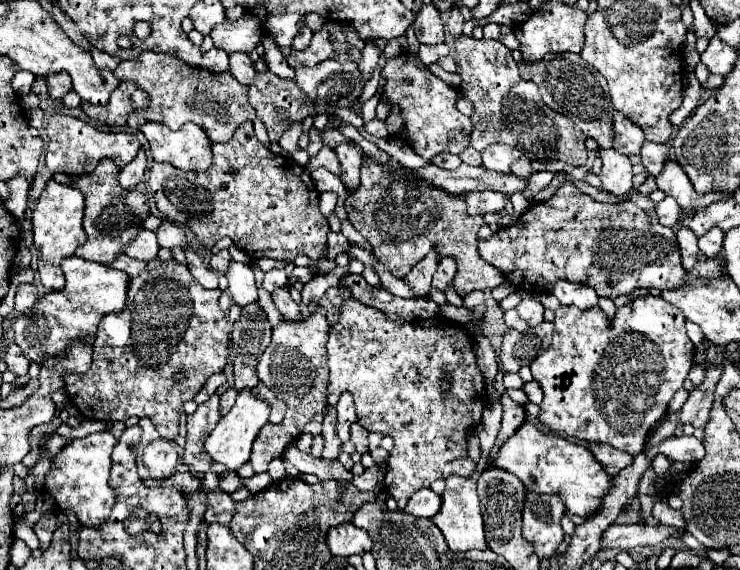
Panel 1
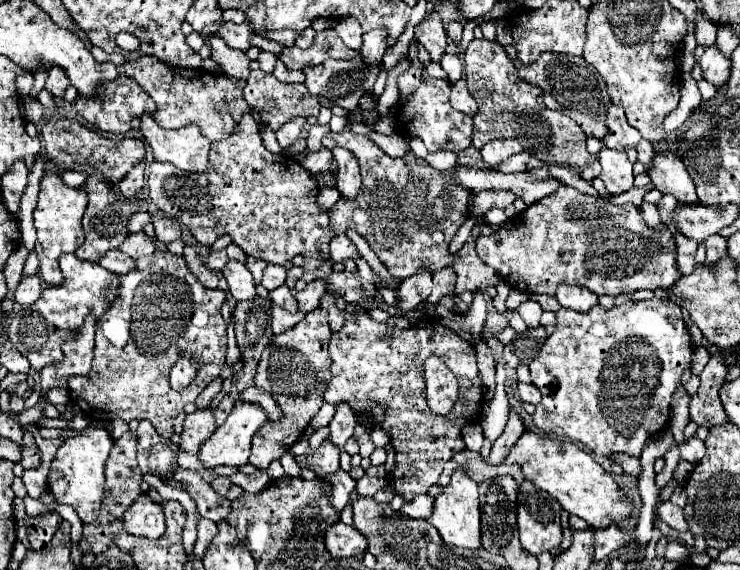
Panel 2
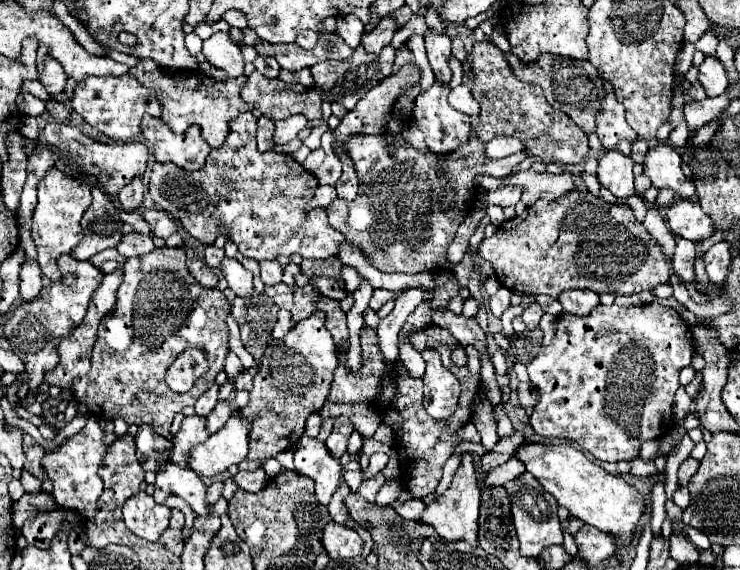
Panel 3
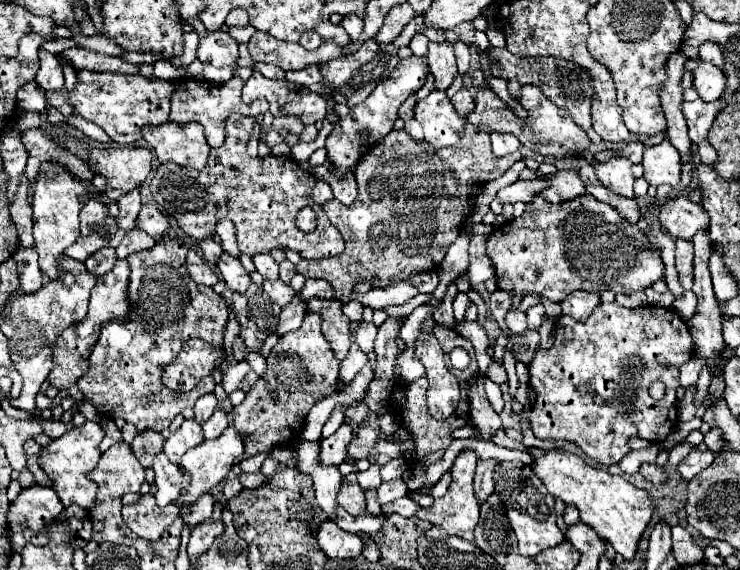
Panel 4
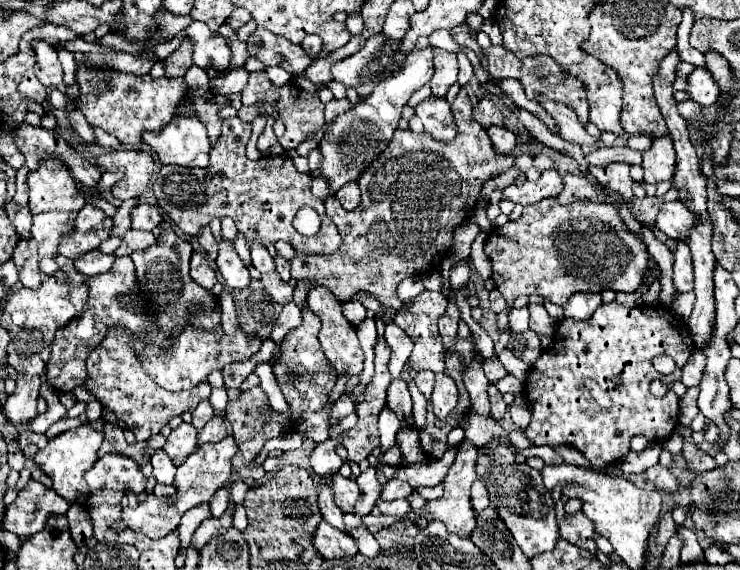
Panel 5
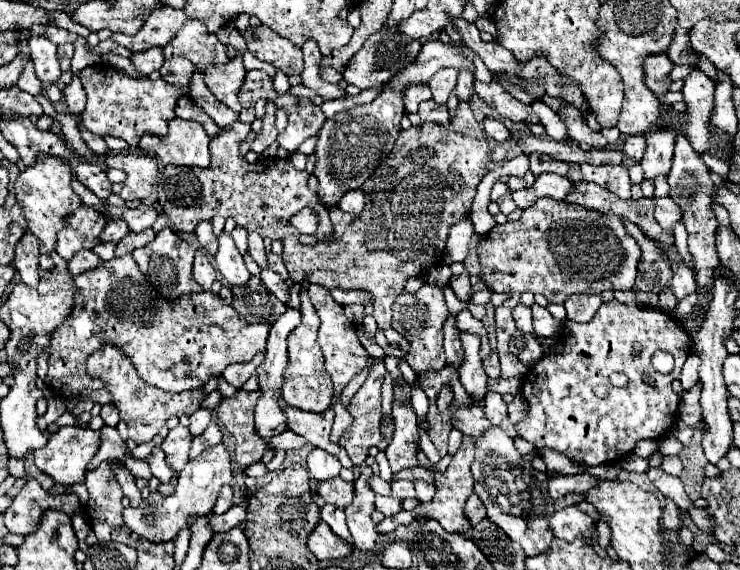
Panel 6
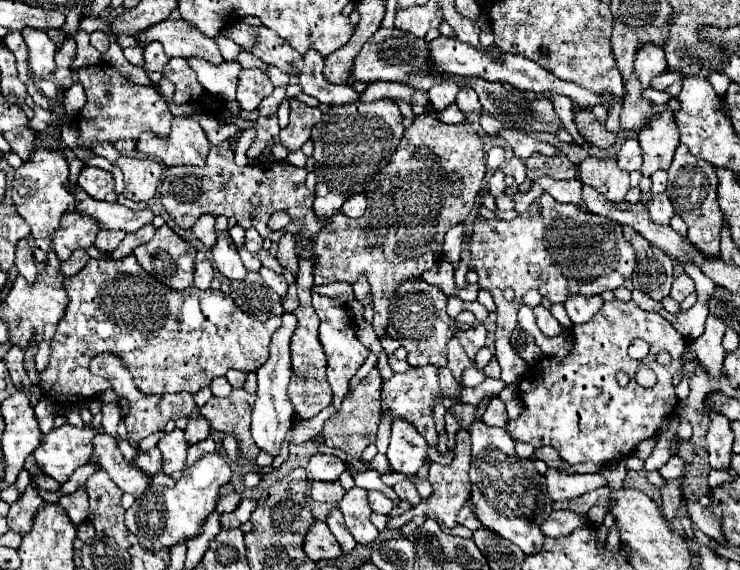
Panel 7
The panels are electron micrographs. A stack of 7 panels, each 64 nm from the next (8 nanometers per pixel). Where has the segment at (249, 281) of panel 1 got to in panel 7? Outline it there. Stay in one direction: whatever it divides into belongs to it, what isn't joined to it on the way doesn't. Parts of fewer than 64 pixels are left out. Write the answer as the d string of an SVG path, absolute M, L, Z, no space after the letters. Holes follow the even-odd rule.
M218 232L218 240L216 240L216 248L212 248L212 256L216 262L216 268L220 270L220 274L228 280L244 280L248 270L240 260L238 248L232 242L228 232Z

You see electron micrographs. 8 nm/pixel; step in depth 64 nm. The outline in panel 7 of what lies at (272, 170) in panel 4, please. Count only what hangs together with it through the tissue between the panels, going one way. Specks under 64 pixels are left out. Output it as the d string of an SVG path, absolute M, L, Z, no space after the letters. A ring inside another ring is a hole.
M224 140L218 146L210 148L206 166L170 166L164 170L162 184L160 184L160 202L170 218L184 230L192 228L194 222L202 214L224 214L234 216L242 228L256 228L262 238L270 238L278 242L282 230L270 230L268 220L274 212L286 212L296 220L296 232L302 232L304 240L312 240L322 228L326 228L326 220L318 218L312 202L314 194L306 188L306 168L296 168L290 162L276 162L266 160L260 164L236 166L234 150L230 140ZM260 196L262 204L252 206L250 198ZM298 218L304 218L302 222Z

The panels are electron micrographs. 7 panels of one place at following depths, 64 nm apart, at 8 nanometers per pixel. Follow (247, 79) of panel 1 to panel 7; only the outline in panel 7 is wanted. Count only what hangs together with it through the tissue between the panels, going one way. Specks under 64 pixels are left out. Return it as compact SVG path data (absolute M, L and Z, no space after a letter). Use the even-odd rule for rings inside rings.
M186 20L158 22L146 32L136 34L136 38L142 44L160 40L164 44L168 58L198 58L198 60L208 60L212 64L224 62L214 38L206 36L196 26L186 24Z

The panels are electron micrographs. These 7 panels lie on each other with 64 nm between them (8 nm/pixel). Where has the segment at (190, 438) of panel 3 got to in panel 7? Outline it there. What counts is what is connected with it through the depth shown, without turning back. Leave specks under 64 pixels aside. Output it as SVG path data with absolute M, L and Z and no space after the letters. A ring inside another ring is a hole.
M174 428L172 432L164 434L158 442L158 448L164 456L164 472L172 474L178 470L184 470L186 462L186 452L188 452L188 442L184 438L184 430Z

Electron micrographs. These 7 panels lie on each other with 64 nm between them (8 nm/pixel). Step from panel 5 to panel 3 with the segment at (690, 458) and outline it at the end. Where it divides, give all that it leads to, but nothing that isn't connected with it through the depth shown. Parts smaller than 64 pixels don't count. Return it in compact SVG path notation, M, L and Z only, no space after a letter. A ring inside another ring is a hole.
M686 458L680 468L678 468L678 482L680 486L686 486L688 480L696 474L696 468L698 468L698 460L692 460L692 458Z

